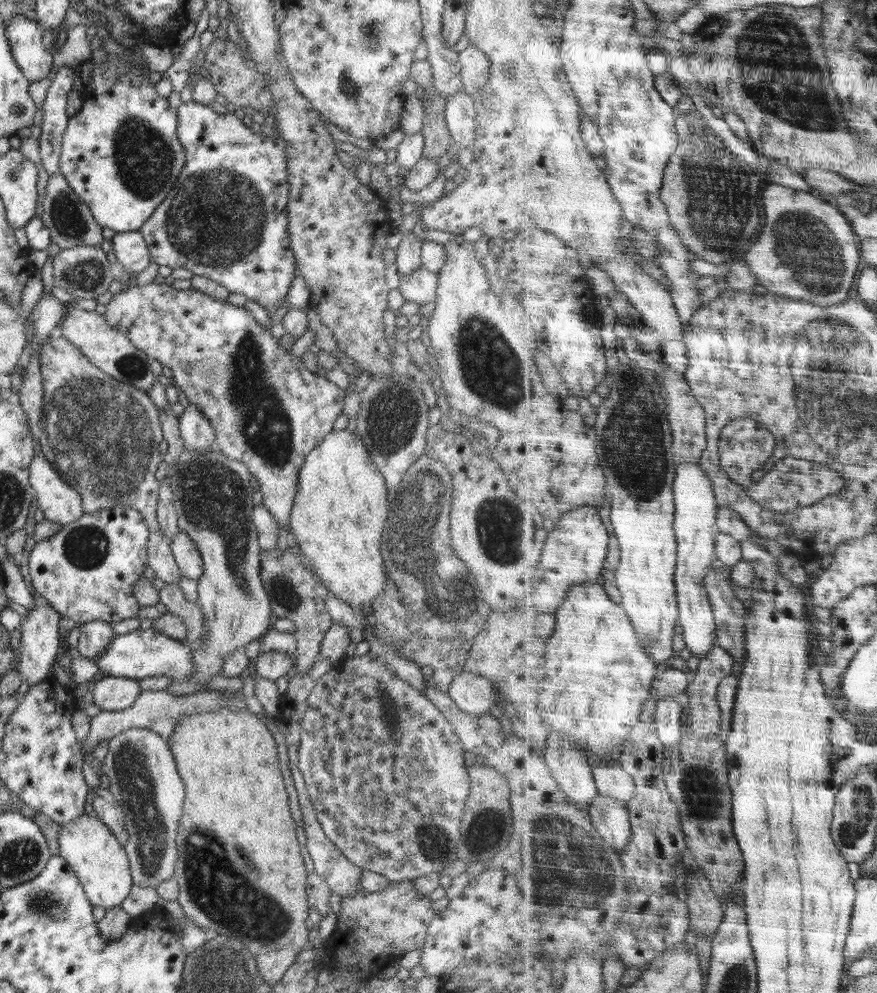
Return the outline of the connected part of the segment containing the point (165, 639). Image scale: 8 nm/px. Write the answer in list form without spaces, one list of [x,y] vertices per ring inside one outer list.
[[[142,629],[126,634],[114,635],[110,645],[94,659],[98,666],[99,676],[109,675],[140,679],[148,676],[168,676],[175,682],[186,681],[192,677],[194,664],[192,664],[191,649],[187,644],[178,642],[156,629]]]

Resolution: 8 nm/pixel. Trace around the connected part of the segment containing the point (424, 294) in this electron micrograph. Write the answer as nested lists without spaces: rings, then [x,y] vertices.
[[[422,267],[410,276],[402,275],[399,290],[404,294],[404,300],[424,305],[435,302],[437,284],[438,274]]]

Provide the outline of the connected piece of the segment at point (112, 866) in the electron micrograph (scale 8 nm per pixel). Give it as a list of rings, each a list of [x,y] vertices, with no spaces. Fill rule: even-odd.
[[[84,812],[76,820],[60,825],[58,844],[59,855],[72,867],[92,907],[106,911],[120,907],[130,894],[133,880],[126,851],[106,824]]]

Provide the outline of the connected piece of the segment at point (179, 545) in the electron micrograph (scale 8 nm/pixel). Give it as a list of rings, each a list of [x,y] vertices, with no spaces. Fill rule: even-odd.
[[[178,531],[171,540],[171,550],[182,577],[195,582],[200,579],[203,574],[203,559],[192,537],[184,531]]]

